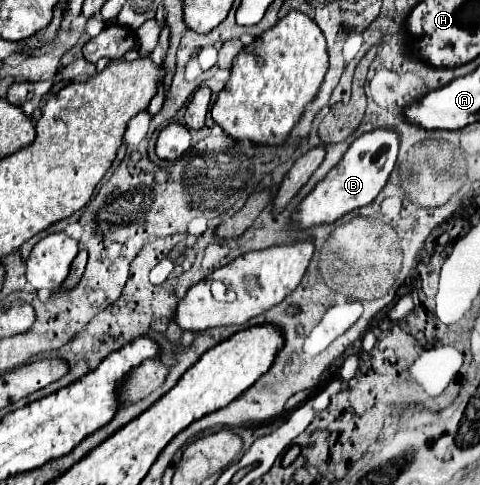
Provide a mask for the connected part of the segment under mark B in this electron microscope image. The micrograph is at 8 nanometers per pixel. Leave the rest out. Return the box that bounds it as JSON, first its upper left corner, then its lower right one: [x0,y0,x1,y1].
[292,129,400,229]

